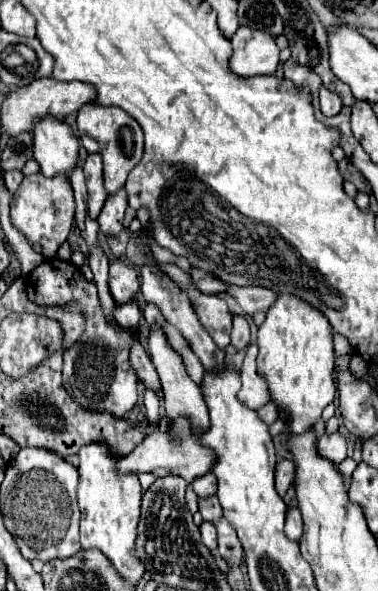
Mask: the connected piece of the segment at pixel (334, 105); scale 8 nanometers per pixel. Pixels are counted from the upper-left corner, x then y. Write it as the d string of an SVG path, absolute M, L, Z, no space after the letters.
M322 87L322 89L320 89L320 109L322 109L322 113L324 113L326 117L338 115L340 109L342 109L342 99L340 99L336 93L332 93L332 91L328 91L326 87Z

